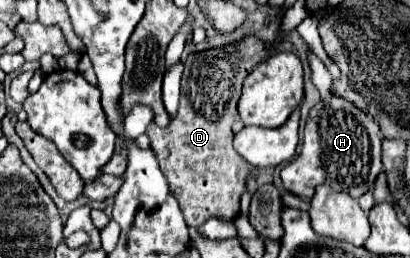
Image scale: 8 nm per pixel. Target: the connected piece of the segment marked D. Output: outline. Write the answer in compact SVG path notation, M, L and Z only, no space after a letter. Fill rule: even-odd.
M245 37L233 45L189 55L181 81L181 107L177 117L165 129L151 123L145 131L149 147L169 183L169 191L179 201L189 227L199 227L213 217L231 221L239 213L239 197L245 191L245 181L253 167L233 149L231 125L237 119L243 79L269 55L269 47L257 37ZM241 49L259 55L241 55Z

